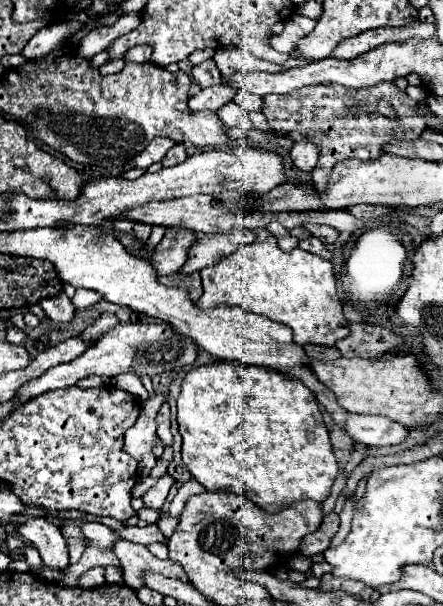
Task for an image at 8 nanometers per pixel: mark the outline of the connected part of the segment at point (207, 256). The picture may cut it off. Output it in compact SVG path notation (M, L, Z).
M248 228L234 230L232 234L206 234L190 248L188 260L180 268L180 272L184 274L198 272L204 266L210 266L212 262L218 262L222 256L232 254L238 246L250 244L252 240L254 240L254 232Z

